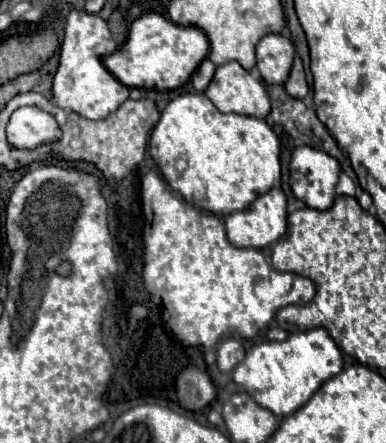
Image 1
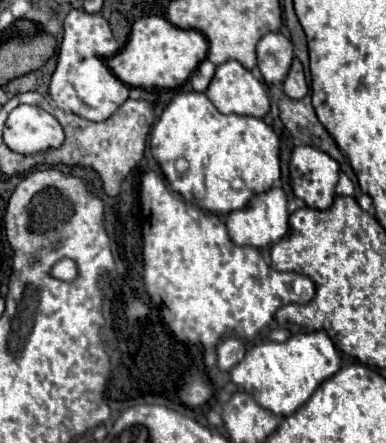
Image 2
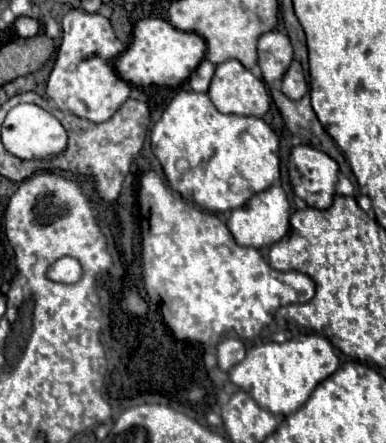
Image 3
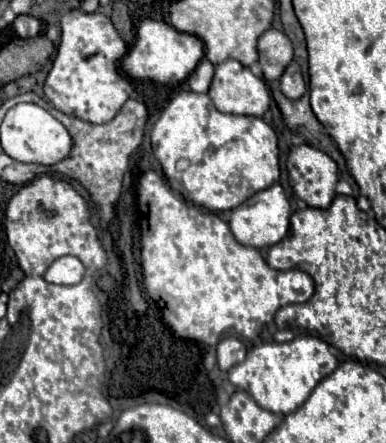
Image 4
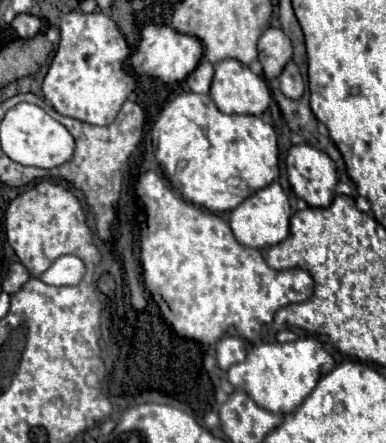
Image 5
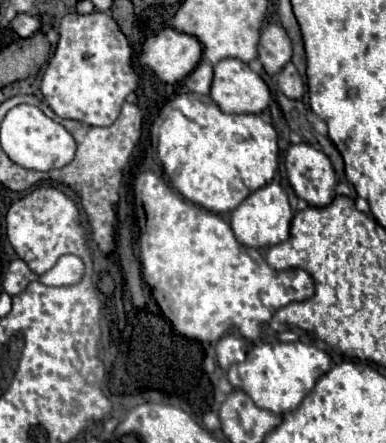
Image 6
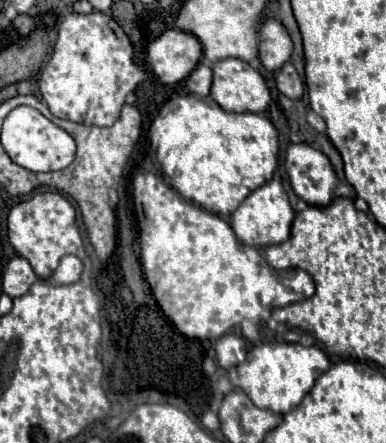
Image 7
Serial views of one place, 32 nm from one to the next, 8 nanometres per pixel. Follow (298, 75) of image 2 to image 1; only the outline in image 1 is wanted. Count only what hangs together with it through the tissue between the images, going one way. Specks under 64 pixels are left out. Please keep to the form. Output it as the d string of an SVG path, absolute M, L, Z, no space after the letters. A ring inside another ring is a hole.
M294 58L294 66L290 70L288 80L284 82L284 90L292 98L304 98L308 94L308 84L306 84L306 76L304 76L304 68L302 68L300 58Z

